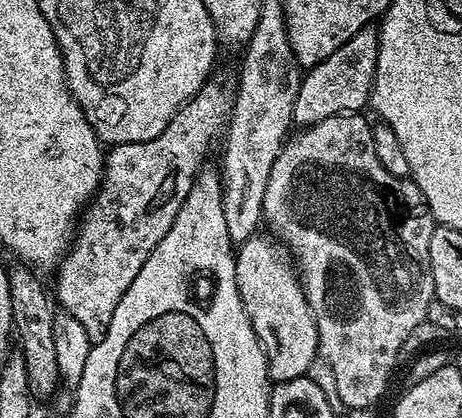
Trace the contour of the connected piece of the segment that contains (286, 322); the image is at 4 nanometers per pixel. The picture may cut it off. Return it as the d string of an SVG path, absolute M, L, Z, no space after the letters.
M252 236L237 246L234 255L236 287L240 291L244 311L248 311L252 331L256 331L256 335L264 347L264 355L268 359L270 380L277 383L307 376L312 361L320 355L318 352L318 332L316 331L316 319L312 316L312 307L304 295L302 282L298 279L298 270L286 246L273 236L262 236Z

